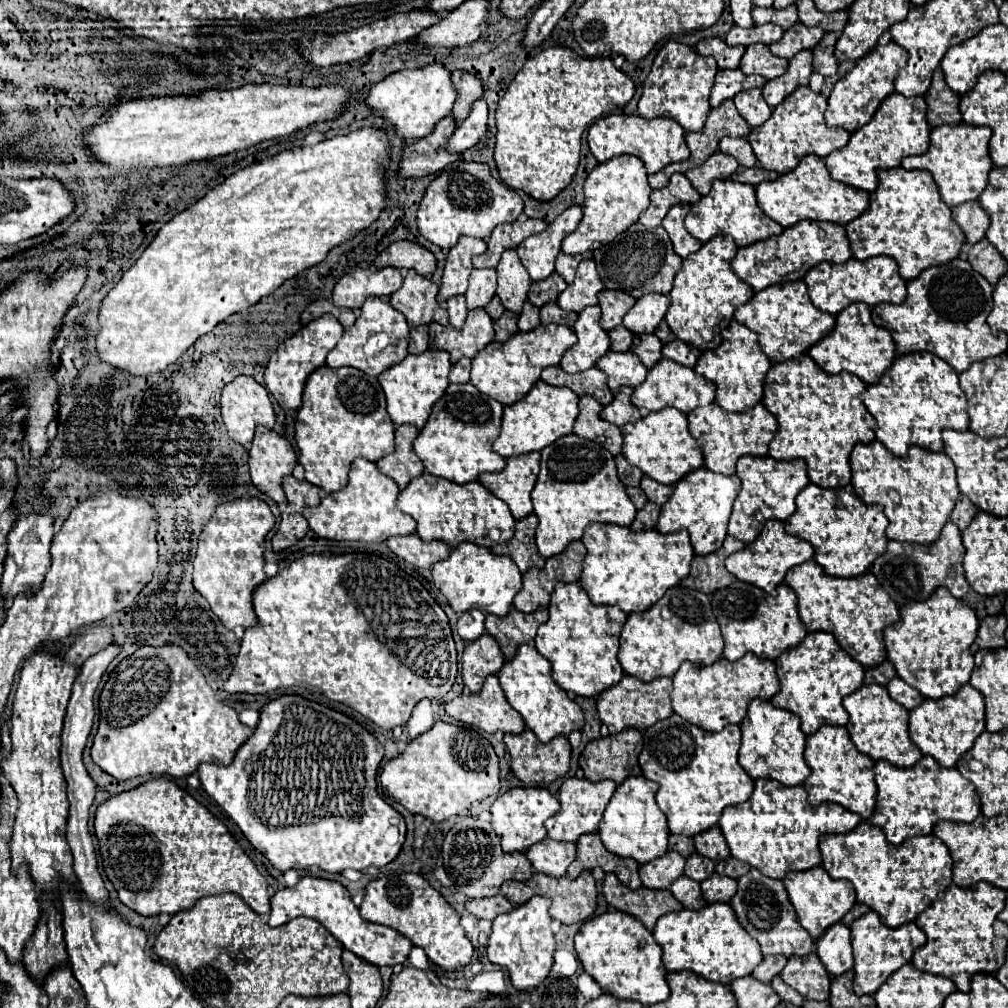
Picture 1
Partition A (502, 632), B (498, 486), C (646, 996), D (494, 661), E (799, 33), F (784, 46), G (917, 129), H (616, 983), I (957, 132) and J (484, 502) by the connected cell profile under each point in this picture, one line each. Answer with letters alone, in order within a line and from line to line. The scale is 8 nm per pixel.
A
B
C H
D
E F
G
I
J

